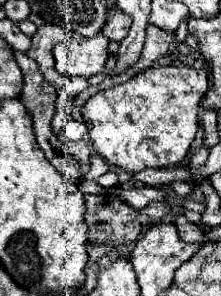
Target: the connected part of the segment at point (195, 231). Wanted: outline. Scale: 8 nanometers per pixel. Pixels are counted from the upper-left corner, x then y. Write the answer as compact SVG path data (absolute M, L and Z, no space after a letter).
M182 214L174 216L174 218L172 218L172 224L176 224L176 230L180 232L180 238L182 238L184 242L200 242L200 240L204 238L204 234L200 232L200 228L198 228L196 224L188 222Z

